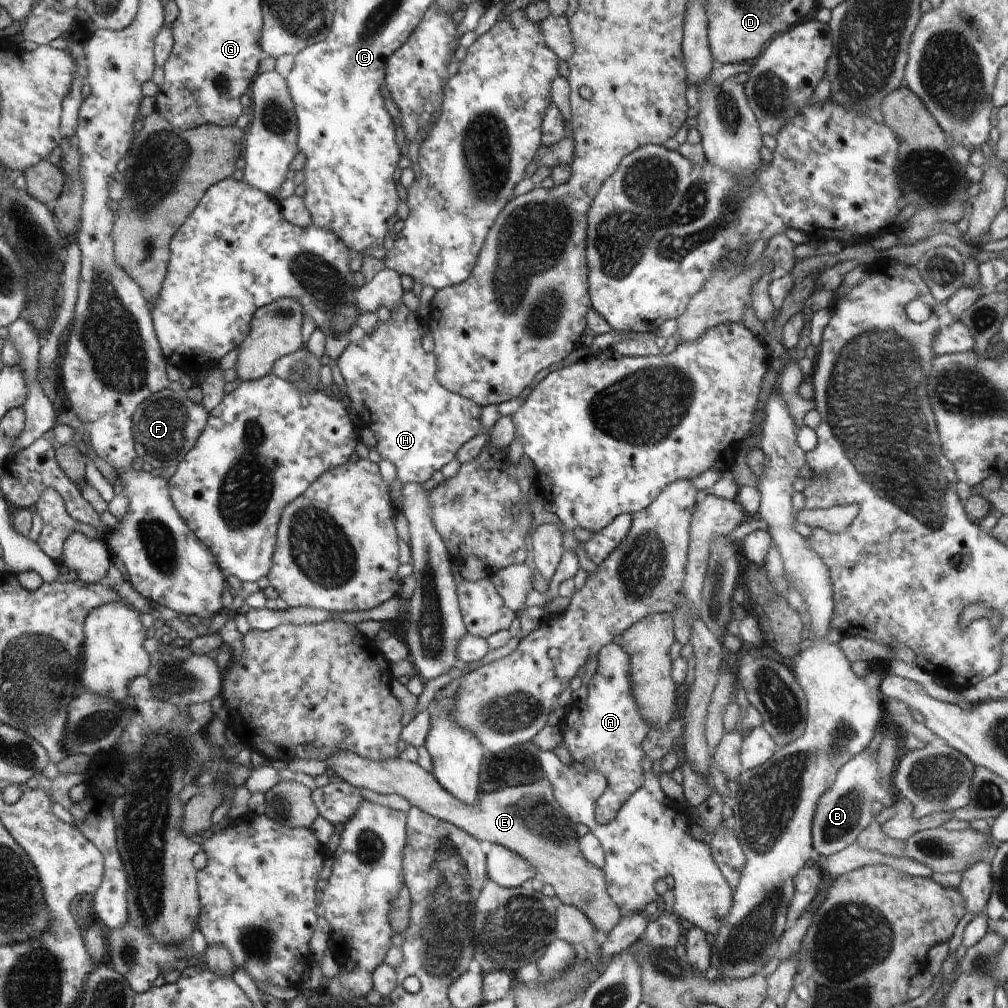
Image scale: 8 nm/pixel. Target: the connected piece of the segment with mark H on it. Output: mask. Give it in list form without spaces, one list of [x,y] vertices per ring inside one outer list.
[[[400,301],[387,321],[358,340],[350,341],[337,358],[343,383],[347,387],[347,401],[357,410],[362,425],[374,432],[377,451],[382,459],[396,466],[402,486],[406,483],[426,482],[444,464],[454,460],[458,449],[471,438],[482,433],[481,412],[484,407],[442,386],[437,379],[436,355],[421,342],[420,325],[416,311]]]

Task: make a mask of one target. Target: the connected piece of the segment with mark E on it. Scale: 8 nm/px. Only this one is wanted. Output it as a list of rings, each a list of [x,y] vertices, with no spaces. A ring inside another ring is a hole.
[[[341,751],[327,761],[329,773],[355,788],[382,795],[398,794],[406,798],[411,807],[420,808],[430,816],[464,830],[480,843],[500,844],[520,854],[534,866],[536,877],[552,886],[563,905],[578,908],[586,916],[601,938],[621,919],[614,900],[606,890],[604,872],[582,858],[577,846],[579,834],[572,830],[574,826],[570,826],[569,818],[560,810],[552,794],[552,786],[543,776],[540,782],[528,786],[502,788],[495,792],[481,790],[478,802],[474,806],[466,806],[448,794],[432,773],[404,757],[386,762],[371,761],[350,751]]]

